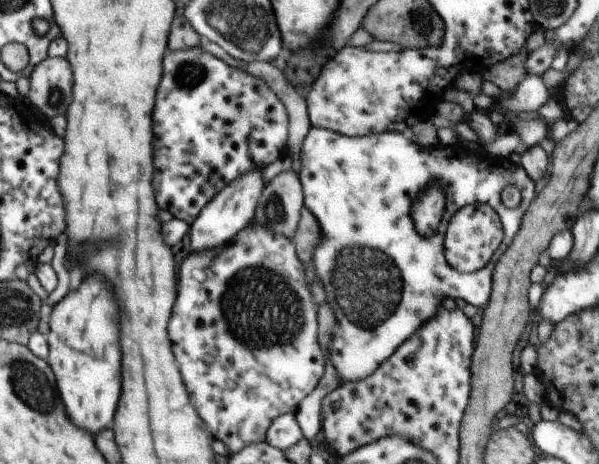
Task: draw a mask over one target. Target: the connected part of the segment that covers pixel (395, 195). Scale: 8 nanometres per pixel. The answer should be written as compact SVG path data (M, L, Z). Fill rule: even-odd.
M312 127L299 152L301 167L298 174L304 193L304 206L315 216L322 233L319 243L314 247L311 263L327 295L327 303L331 305L336 317L336 329L333 331L329 352L330 360L342 379L340 385L371 375L397 351L403 341L407 341L425 321L437 313L442 299L455 300L459 297L476 308L486 305L491 295L496 263L519 231L523 214L536 196L535 182L510 156L495 157L483 148L482 153L474 154L451 145L424 147L412 142L411 137L411 132L349 137ZM434 182L441 184L446 206L436 232L422 236L411 221L410 208L428 184ZM511 184L517 185L522 195L521 203L513 209L505 207L500 198L505 186ZM475 202L488 203L499 214L504 238L486 266L468 274L459 273L447 263L442 241L453 214Z

